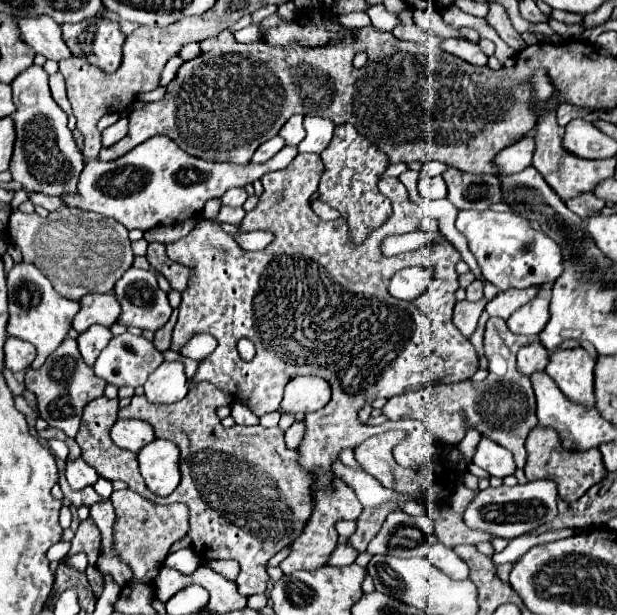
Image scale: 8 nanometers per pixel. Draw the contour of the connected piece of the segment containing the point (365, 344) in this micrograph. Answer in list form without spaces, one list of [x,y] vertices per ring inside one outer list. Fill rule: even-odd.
[[[297,154],[287,168],[279,172],[269,172],[267,176],[261,178],[265,192],[261,194],[257,206],[251,212],[247,212],[243,222],[237,226],[239,232],[265,230],[275,236],[275,240],[259,252],[243,250],[233,240],[233,236],[221,230],[221,226],[213,220],[199,220],[185,238],[167,244],[167,254],[171,260],[185,266],[193,266],[195,270],[191,286],[183,292],[183,300],[179,306],[179,320],[171,334],[171,350],[179,352],[195,334],[211,334],[217,340],[217,348],[213,350],[213,354],[199,360],[195,376],[189,378],[189,388],[195,386],[193,380],[195,382],[209,380],[219,390],[231,394],[233,398],[247,400],[247,406],[251,408],[251,412],[263,416],[265,412],[275,412],[279,408],[283,386],[289,382],[289,378],[317,374],[325,378],[331,386],[333,404],[327,404],[317,412],[306,414],[303,421],[305,435],[301,444],[297,446],[297,454],[299,454],[297,462],[313,480],[311,492],[313,492],[315,504],[307,526],[289,546],[289,556],[279,564],[279,568],[285,574],[291,574],[295,570],[315,570],[325,566],[329,554],[337,546],[335,524],[339,520],[357,520],[363,510],[361,502],[355,496],[355,490],[347,486],[333,472],[333,462],[339,458],[341,450],[345,448],[353,450],[367,438],[381,434],[385,430],[391,430],[391,426],[367,426],[359,420],[357,412],[365,404],[377,398],[393,398],[397,394],[421,390],[435,382],[441,382],[447,376],[453,378],[453,382],[469,380],[479,370],[479,360],[473,344],[467,338],[463,338],[463,334],[459,334],[459,330],[451,322],[451,312],[455,306],[455,290],[457,290],[455,264],[461,260],[459,250],[445,236],[441,236],[437,242],[423,246],[419,250],[403,252],[399,256],[389,256],[389,258],[381,254],[379,242],[389,232],[413,230],[409,192],[401,182],[397,182],[399,178],[381,180],[383,194],[393,204],[391,216],[379,228],[375,228],[365,238],[365,242],[355,244],[351,240],[349,224],[345,218],[325,222],[311,210],[310,197],[318,190],[323,172],[324,165],[317,154]],[[405,266],[433,268],[431,286],[415,300],[393,298],[387,290],[393,274]],[[241,338],[249,338],[257,348],[257,354],[251,362],[245,362],[237,352],[237,342]],[[321,472],[331,474],[331,484],[327,488],[319,486],[317,478]]]

